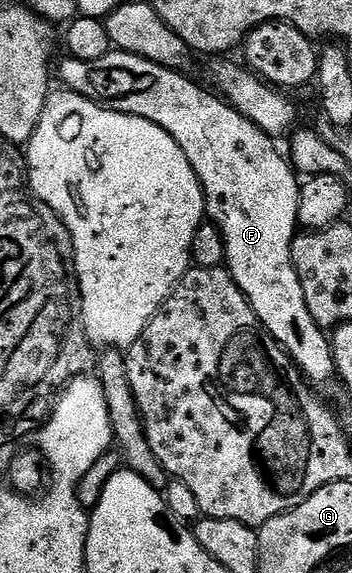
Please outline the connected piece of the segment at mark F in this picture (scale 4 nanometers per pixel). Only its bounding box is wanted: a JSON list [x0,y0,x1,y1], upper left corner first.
[56,51,336,387]

